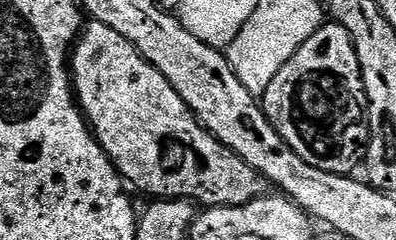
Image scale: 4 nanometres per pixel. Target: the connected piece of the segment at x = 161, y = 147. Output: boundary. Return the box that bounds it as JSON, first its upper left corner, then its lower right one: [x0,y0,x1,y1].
[69,21,269,208]

